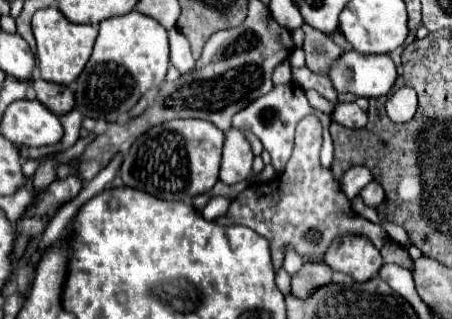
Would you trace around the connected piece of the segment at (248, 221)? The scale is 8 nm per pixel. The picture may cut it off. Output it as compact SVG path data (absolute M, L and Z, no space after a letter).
M309 115L301 121L301 125L297 125L295 149L287 163L287 169L281 175L277 175L273 181L259 185L263 191L261 197L257 197L257 185L249 185L247 191L241 191L231 201L225 219L217 221L221 225L245 225L255 233L259 233L261 237L265 237L271 243L275 271L283 263L285 245L293 245L297 253L309 255L313 259L323 257L331 239L347 233L359 233L369 237L377 249L385 245L385 229L377 223L363 219L351 209L351 201L343 193L341 185L333 181L333 173L321 167L319 149L321 149L321 123L317 121L317 117Z

